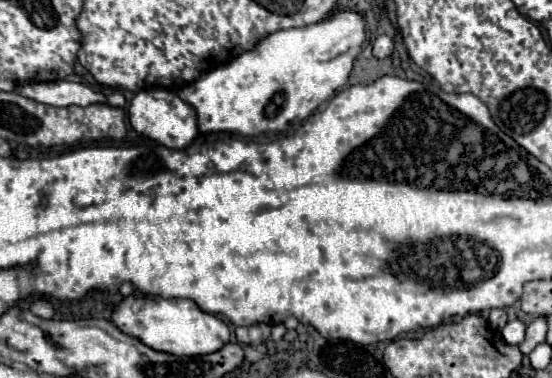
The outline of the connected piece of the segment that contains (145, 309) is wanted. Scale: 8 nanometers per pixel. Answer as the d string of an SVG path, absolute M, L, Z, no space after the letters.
M134 292L134 296L122 300L116 306L112 322L118 324L118 328L124 332L130 332L130 336L138 336L146 346L158 352L170 352L174 356L204 356L218 352L224 344L230 342L230 328L214 314L202 312L194 300L154 298Z

